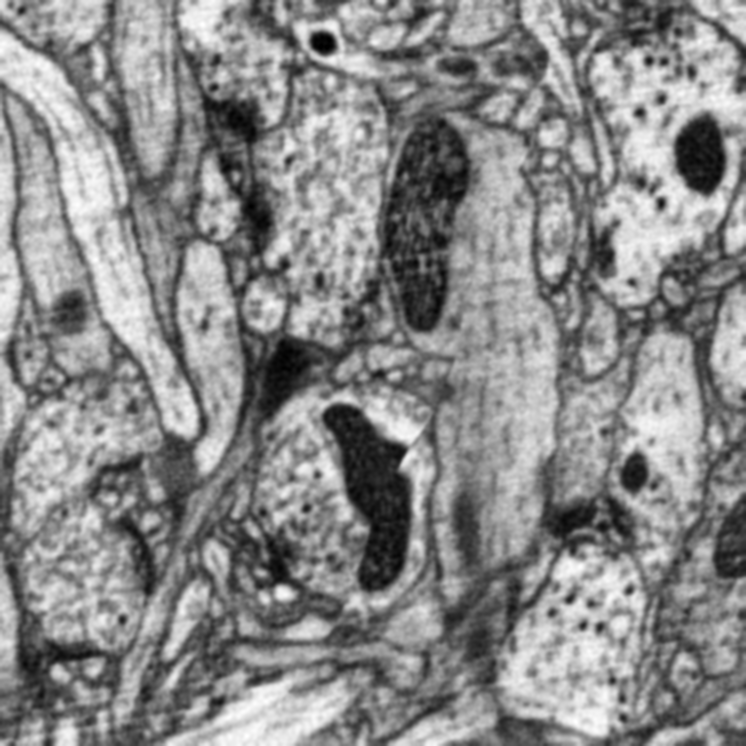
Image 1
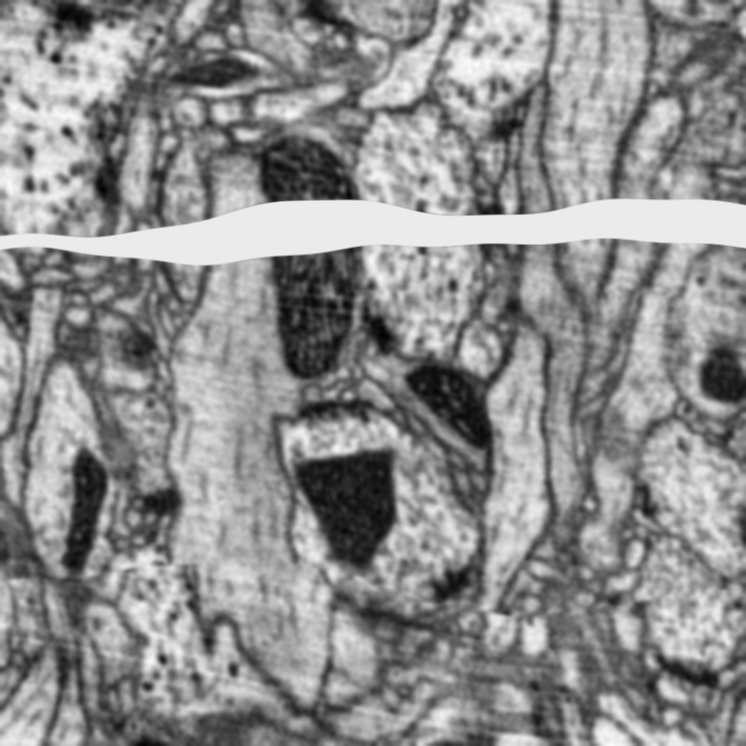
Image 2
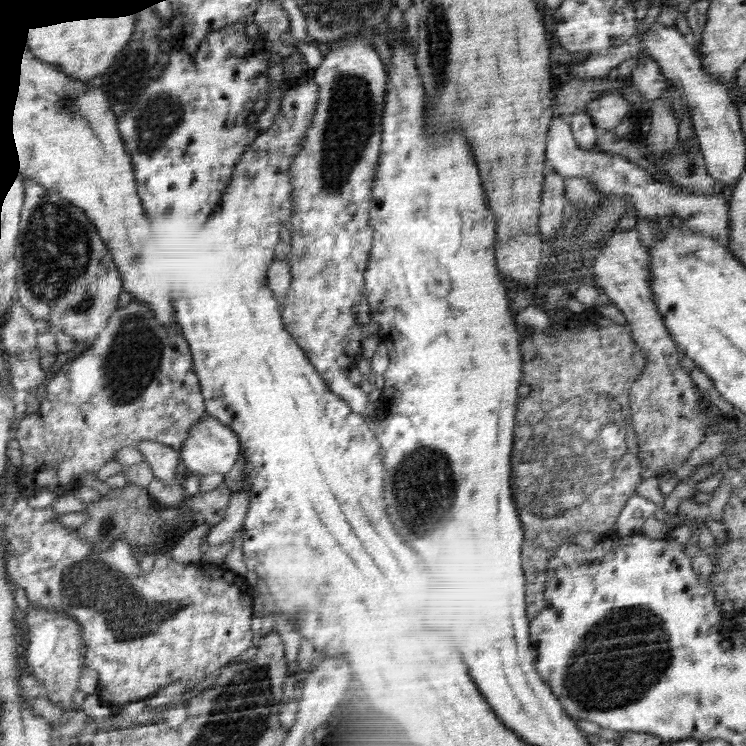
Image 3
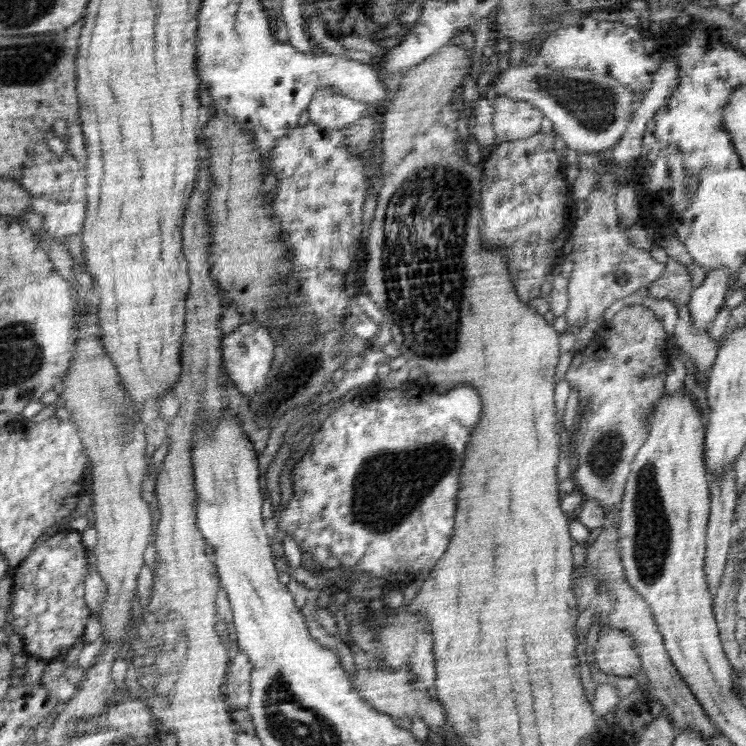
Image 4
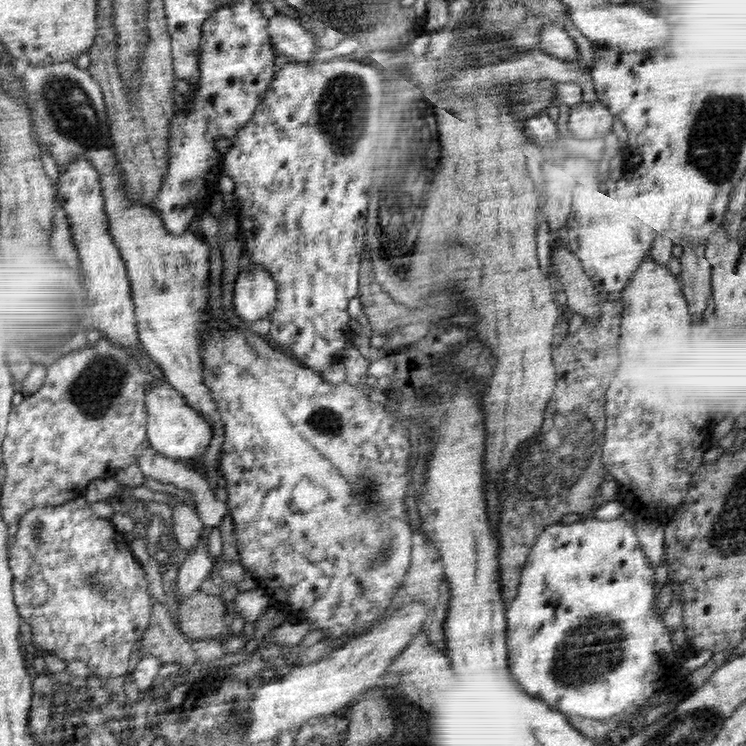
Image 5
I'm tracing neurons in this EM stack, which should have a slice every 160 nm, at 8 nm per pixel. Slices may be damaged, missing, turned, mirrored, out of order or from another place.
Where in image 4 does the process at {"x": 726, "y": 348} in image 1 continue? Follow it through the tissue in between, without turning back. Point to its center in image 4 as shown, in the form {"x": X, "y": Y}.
{"x": 736, "y": 391}

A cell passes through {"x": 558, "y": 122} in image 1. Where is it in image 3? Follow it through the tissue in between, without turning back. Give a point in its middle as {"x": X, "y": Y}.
{"x": 606, "y": 113}

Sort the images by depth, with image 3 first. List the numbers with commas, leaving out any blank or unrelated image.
3, 5, 1, 2, 4

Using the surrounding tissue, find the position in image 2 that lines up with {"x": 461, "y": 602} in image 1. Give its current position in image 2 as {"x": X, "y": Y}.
{"x": 291, "y": 602}

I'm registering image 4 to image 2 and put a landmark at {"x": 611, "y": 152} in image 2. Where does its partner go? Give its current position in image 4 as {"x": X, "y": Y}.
{"x": 121, "y": 171}

